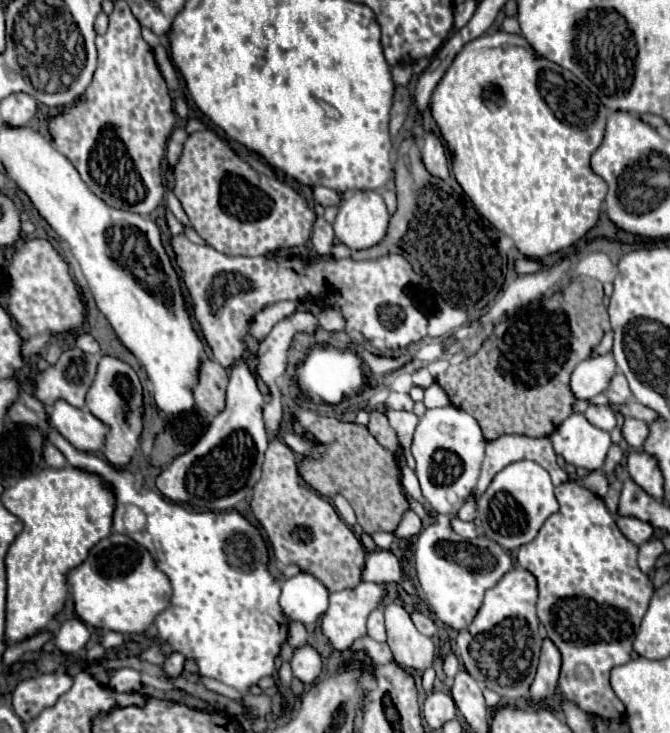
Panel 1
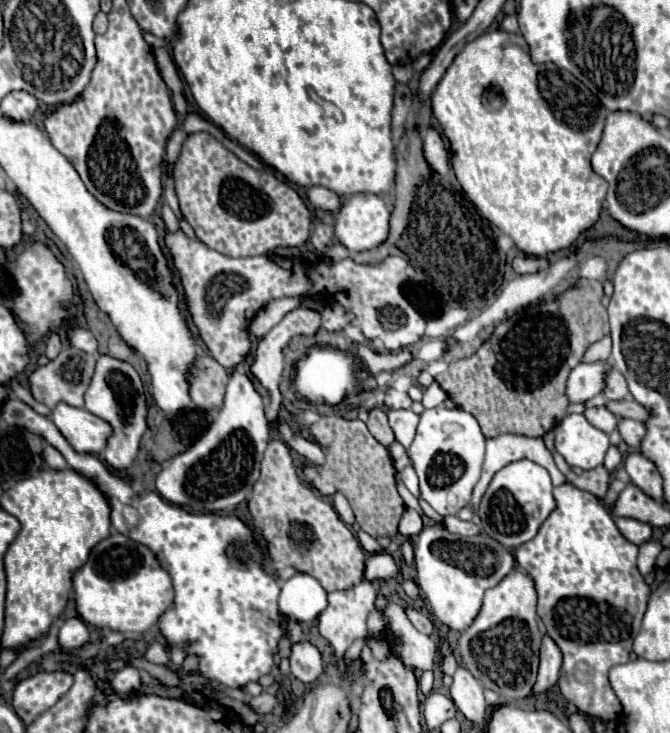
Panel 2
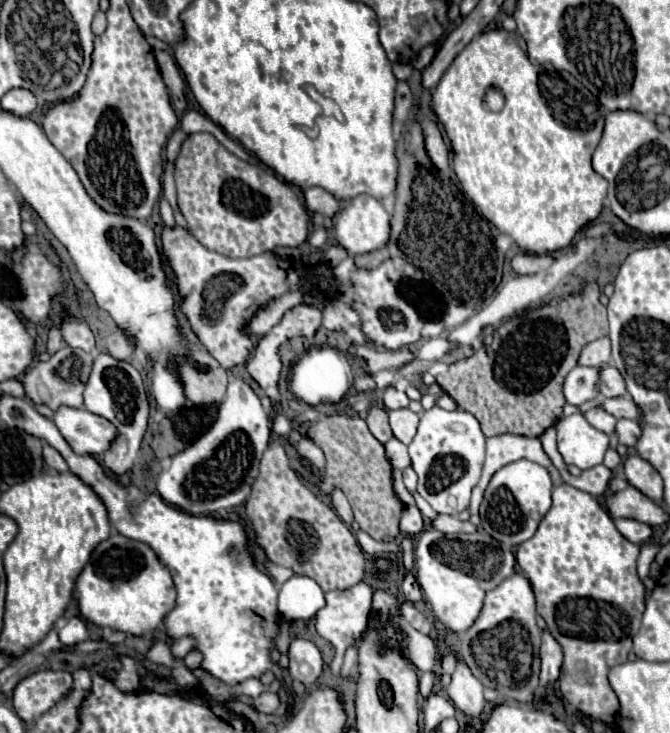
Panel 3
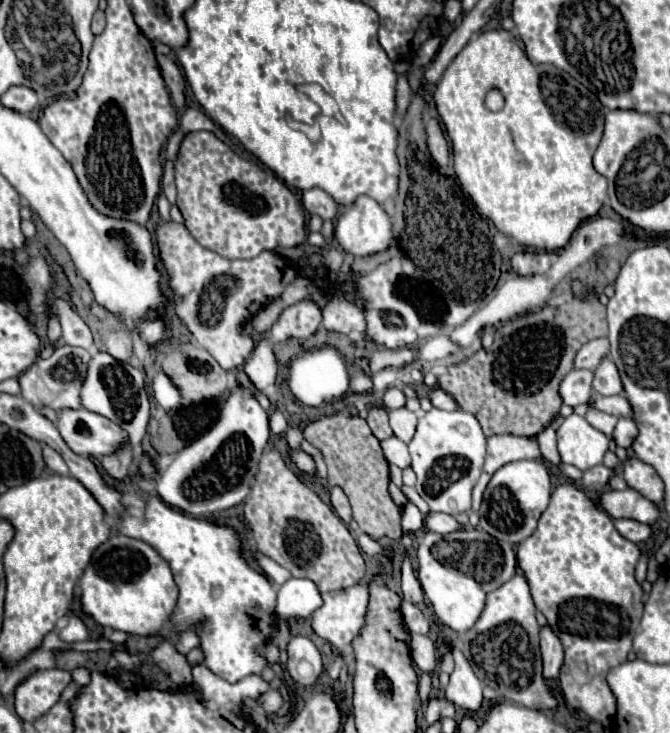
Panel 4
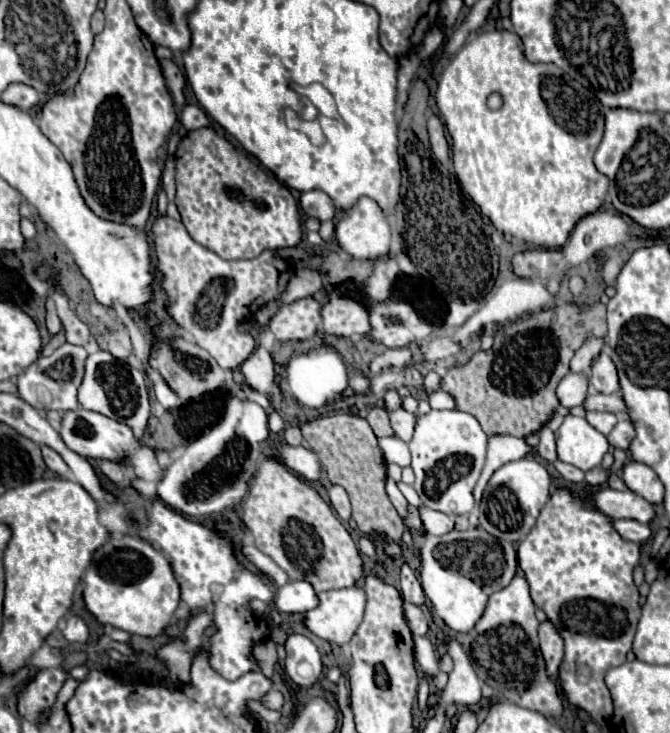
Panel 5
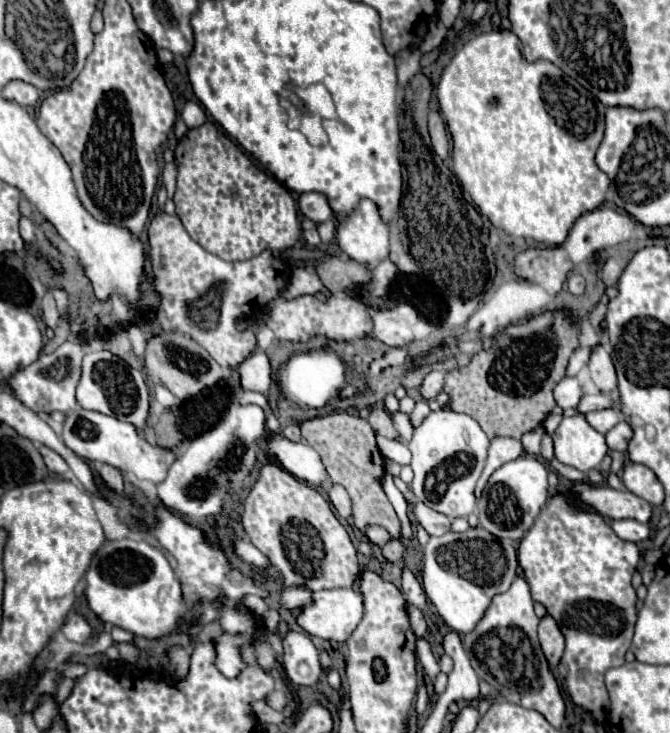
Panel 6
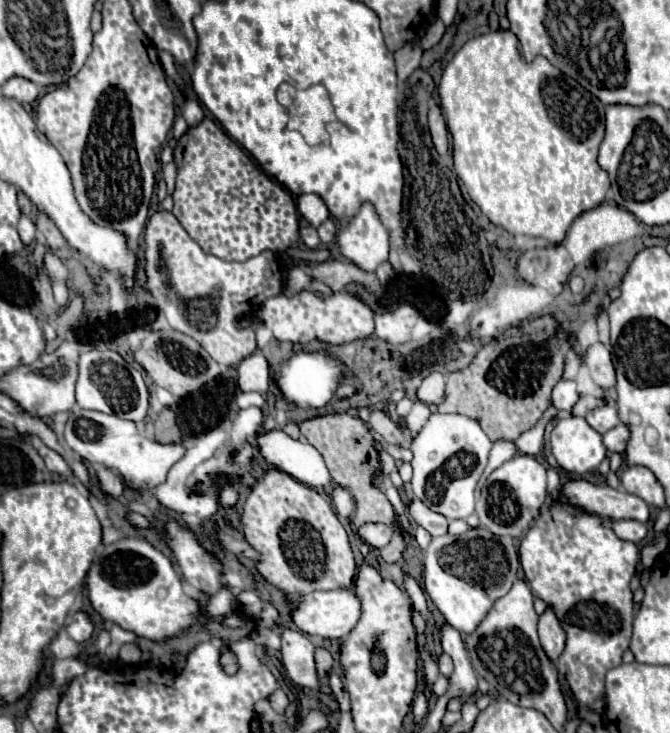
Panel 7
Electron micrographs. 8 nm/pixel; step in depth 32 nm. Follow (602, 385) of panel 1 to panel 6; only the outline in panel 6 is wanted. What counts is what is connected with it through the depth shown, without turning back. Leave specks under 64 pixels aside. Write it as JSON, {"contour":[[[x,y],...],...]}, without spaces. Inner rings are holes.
{"contour":[[[564,378],[554,388],[556,406],[560,406],[562,410],[576,408],[578,402],[580,402],[580,398],[582,398],[582,390],[580,390],[580,384],[578,384],[576,378]]]}

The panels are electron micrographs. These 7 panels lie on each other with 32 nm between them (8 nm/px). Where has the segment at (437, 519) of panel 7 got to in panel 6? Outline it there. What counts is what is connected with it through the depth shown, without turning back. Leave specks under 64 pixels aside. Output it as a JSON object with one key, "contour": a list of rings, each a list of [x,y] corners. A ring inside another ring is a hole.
{"contour":[[[416,502],[412,506],[412,514],[416,518],[416,522],[430,534],[430,536],[442,536],[450,530],[450,520],[440,514],[440,512],[432,512],[428,506],[424,506],[422,502]]]}

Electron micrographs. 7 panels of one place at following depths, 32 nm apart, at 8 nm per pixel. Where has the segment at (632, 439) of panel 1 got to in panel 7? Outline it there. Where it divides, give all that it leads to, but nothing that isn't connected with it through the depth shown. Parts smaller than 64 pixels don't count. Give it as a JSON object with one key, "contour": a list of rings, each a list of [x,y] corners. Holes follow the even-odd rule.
{"contour":[[[618,424],[616,428],[608,430],[608,432],[606,432],[604,436],[602,436],[602,442],[604,442],[606,450],[622,454],[622,452],[624,452],[624,448],[626,448],[626,442],[628,442],[628,436],[630,436],[628,428],[626,428],[624,424]]]}

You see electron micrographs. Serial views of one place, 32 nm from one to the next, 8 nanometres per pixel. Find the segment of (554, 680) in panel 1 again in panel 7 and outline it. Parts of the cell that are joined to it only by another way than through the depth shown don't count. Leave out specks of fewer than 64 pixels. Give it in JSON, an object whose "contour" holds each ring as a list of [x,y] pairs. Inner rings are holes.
{"contour":[[[546,606],[546,610],[538,616],[538,634],[544,652],[550,660],[558,660],[560,652],[564,650],[564,630],[552,610],[552,606]]]}

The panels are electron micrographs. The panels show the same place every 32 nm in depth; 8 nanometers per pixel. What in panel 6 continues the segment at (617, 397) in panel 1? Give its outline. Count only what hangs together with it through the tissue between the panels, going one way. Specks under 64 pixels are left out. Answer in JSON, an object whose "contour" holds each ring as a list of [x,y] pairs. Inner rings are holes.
{"contour":[[[596,344],[594,350],[590,352],[590,360],[588,360],[588,368],[592,374],[594,384],[606,392],[606,394],[614,394],[616,392],[616,372],[614,372],[614,364],[610,354],[606,352],[606,348],[602,344]]]}

